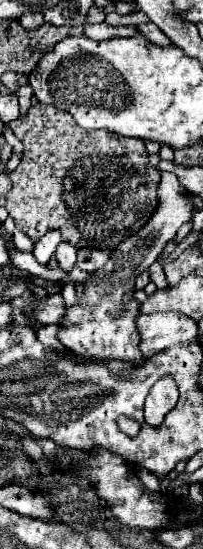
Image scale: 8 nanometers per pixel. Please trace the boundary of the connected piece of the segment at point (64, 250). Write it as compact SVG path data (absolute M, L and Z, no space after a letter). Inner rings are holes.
M60 243L58 249L56 249L56 259L58 259L58 267L62 271L72 271L74 263L76 263L76 247L70 245L70 243Z

